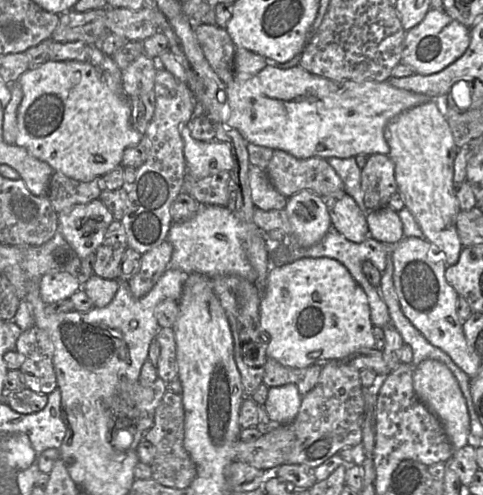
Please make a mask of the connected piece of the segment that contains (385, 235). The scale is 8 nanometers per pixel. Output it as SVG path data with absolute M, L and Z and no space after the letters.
M385 206L366 214L369 236L381 243L400 242L403 236L403 225L398 212Z

